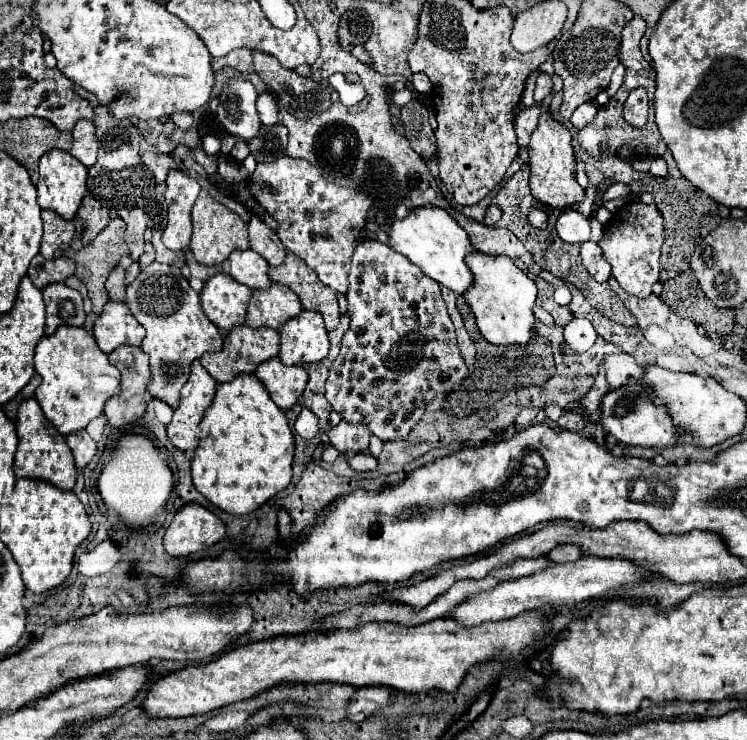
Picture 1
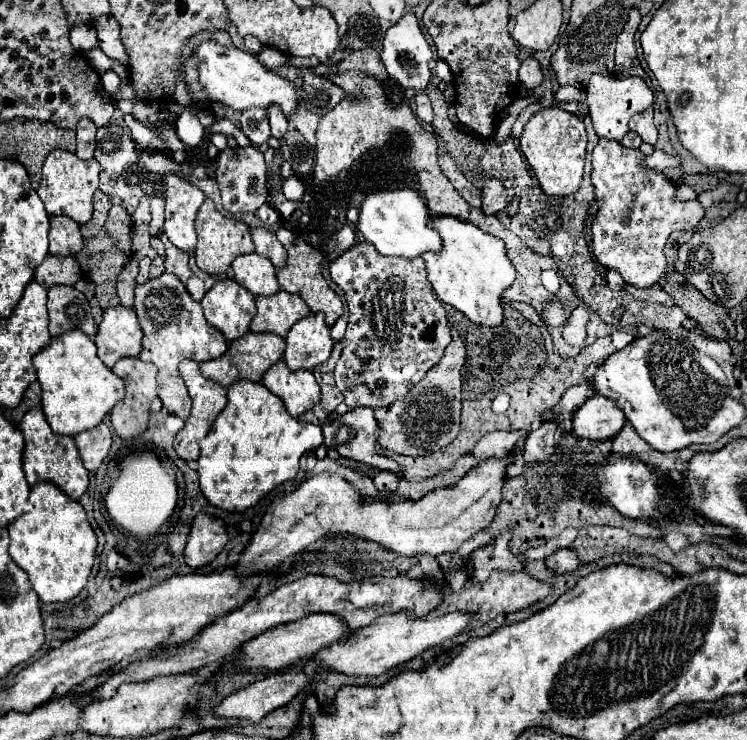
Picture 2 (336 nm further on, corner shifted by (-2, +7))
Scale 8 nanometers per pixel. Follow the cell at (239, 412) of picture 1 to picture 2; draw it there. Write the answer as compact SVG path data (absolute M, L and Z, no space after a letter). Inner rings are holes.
M240 379L228 387L228 405L214 419L210 433L200 443L200 489L220 509L246 511L274 487L292 481L298 473L302 453L320 445L322 429L318 425L294 419L282 399L262 383Z

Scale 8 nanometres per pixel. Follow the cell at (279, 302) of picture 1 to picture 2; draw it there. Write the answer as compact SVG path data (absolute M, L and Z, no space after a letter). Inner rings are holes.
M286 291L256 297L256 307L258 313L250 323L250 331L276 333L280 337L286 337L290 327L310 313L300 295L292 295Z

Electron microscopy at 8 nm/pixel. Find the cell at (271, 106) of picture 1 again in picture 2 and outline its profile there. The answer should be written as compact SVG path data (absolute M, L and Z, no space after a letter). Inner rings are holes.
M270 105L268 107L268 119L270 119L270 127L272 127L272 137L280 139L288 129L286 115L282 113L282 109L278 105Z

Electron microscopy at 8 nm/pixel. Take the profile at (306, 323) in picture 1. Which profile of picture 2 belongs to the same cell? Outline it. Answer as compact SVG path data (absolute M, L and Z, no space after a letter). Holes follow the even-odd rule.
M310 313L308 317L294 323L290 333L286 335L286 365L296 369L312 369L324 363L332 351L330 327L324 323L324 315Z

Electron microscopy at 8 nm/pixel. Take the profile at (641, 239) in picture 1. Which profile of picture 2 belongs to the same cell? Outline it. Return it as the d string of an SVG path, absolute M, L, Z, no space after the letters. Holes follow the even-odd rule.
M600 139L598 145L592 151L592 185L594 195L598 199L598 213L592 223L592 253L598 259L600 265L606 269L616 269L628 285L634 287L650 287L658 283L660 275L666 269L666 257L664 257L664 245L668 237L674 231L682 229L694 229L700 219L704 217L704 209L698 201L674 201L676 185L666 179L660 171L646 169L642 161L640 149L626 149L616 141Z

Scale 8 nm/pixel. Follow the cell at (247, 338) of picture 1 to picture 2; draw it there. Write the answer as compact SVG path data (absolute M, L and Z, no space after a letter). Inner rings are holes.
M248 331L240 339L234 339L230 343L228 351L222 357L200 363L200 371L202 371L204 377L210 377L216 383L222 383L224 387L232 385L234 381L238 381L242 377L248 379L248 381L260 381L262 375L266 373L266 369L272 367L276 361L282 359L284 347L286 347L286 343L284 343L284 339L280 335L274 335L274 333L252 333L252 331Z

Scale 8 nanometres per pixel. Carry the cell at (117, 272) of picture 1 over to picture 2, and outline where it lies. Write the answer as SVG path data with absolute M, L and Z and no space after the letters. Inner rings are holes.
M130 257L130 261L124 265L124 269L118 275L118 297L124 307L134 305L134 285L136 285L136 275L138 275L138 259Z

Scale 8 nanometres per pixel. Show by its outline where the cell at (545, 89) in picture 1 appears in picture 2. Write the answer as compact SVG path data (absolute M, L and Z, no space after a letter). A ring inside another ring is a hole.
M528 57L526 61L522 61L522 67L518 71L518 77L520 77L520 83L526 89L530 89L530 91L536 89L538 85L542 85L542 81L544 81L542 67L540 67L540 63L534 57Z

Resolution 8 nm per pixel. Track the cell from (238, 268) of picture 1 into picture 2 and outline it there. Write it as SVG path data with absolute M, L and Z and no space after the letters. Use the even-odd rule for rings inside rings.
M258 253L238 255L232 263L232 269L236 273L236 281L254 295L272 295L280 291L276 281L276 267L270 259Z

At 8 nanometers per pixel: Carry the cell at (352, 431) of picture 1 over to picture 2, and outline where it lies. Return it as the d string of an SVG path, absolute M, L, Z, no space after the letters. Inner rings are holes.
M370 407L350 409L348 413L344 413L342 417L334 419L328 425L324 425L322 429L324 429L324 445L328 449L338 451L342 457L350 457L354 461L366 463L366 465L376 467L376 469L388 469L388 471L394 471L398 475L402 473L400 465L396 465L394 461L390 461L388 457L384 457L376 451L376 447L378 447L378 423L376 423L376 417L374 417L374 409L370 409Z

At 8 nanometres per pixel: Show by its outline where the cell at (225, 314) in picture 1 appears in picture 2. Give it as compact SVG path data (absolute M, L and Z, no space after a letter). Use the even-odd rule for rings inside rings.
M234 279L218 281L202 299L206 321L220 329L226 339L236 339L248 333L250 321L256 315L254 295Z

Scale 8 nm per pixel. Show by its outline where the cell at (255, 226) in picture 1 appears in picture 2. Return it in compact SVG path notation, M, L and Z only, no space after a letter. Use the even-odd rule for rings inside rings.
M254 227L252 241L256 245L256 253L268 257L274 263L274 267L284 267L286 249L282 247L282 243L276 239L276 235L272 231L268 231L266 227Z

